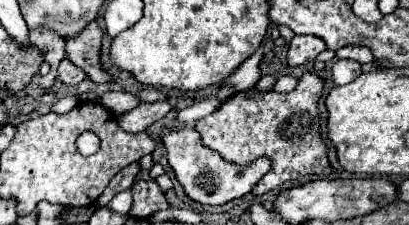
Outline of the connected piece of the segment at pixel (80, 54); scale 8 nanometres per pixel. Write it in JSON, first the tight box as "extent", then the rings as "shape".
{"extent":[65,23,113,83],"shape":[[[89,23],[89,27],[77,37],[65,41],[67,59],[71,59],[77,67],[81,67],[89,79],[95,83],[113,83],[111,75],[101,67],[101,39],[103,29],[99,23]]]}

